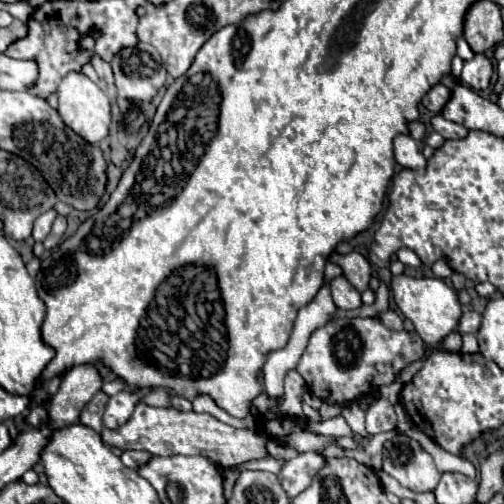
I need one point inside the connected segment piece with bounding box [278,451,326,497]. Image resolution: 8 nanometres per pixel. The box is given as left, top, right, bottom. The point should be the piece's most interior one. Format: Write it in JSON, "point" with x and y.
{"point":[298,473]}

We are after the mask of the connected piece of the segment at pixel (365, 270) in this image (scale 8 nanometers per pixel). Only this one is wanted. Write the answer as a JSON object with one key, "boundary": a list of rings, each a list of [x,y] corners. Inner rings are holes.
{"boundary":[[[334,253],[330,259],[336,261],[336,263],[344,269],[344,277],[346,277],[360,293],[366,291],[366,289],[370,289],[372,267],[370,267],[370,263],[368,263],[360,253],[350,253],[350,255],[338,255],[338,253]]]}

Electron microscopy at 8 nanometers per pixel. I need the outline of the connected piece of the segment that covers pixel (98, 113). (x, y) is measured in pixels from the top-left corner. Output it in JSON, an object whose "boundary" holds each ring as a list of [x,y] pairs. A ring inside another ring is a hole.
{"boundary":[[[68,73],[60,87],[58,87],[58,115],[62,117],[64,125],[70,127],[76,135],[80,135],[84,141],[96,145],[100,143],[106,135],[108,135],[108,127],[110,127],[110,101],[106,97],[106,93],[102,93],[102,89],[92,83],[84,73]]]}

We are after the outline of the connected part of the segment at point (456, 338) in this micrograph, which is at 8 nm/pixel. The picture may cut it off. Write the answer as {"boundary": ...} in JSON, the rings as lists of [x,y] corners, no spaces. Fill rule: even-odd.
{"boundary":[[[450,333],[444,341],[442,341],[442,345],[438,345],[436,349],[444,349],[444,351],[452,351],[452,353],[458,353],[460,351],[460,347],[462,347],[462,339],[460,339],[460,333]]]}

